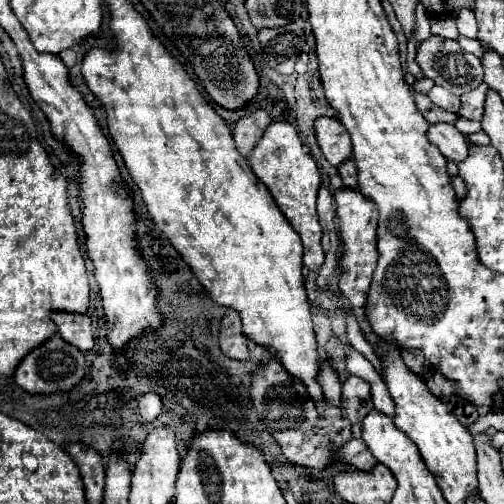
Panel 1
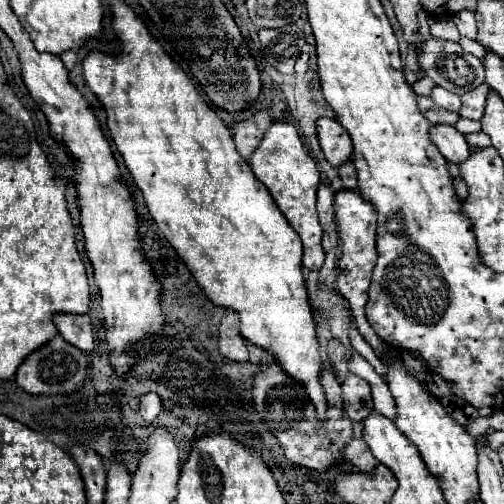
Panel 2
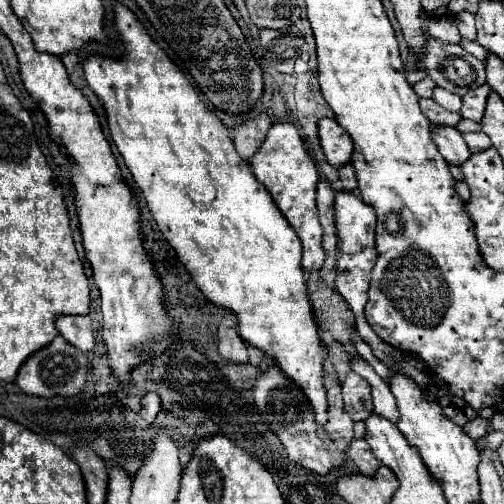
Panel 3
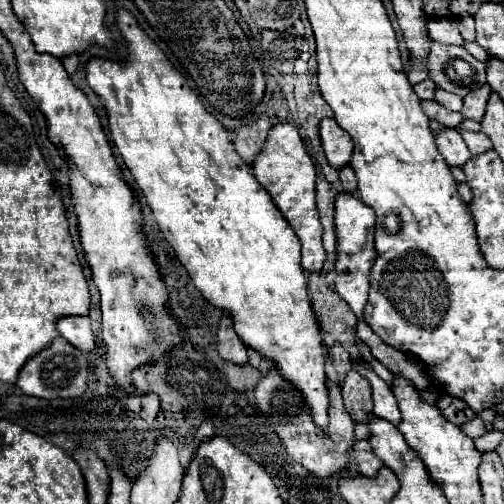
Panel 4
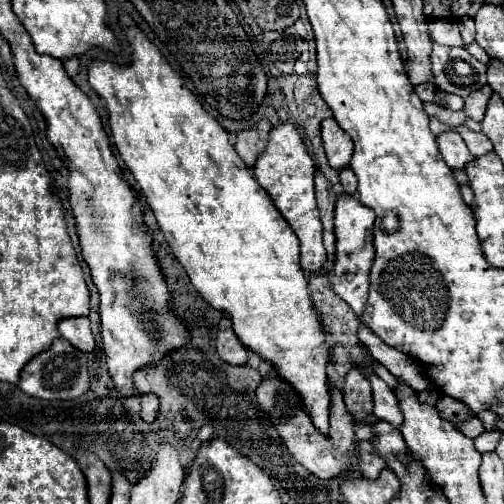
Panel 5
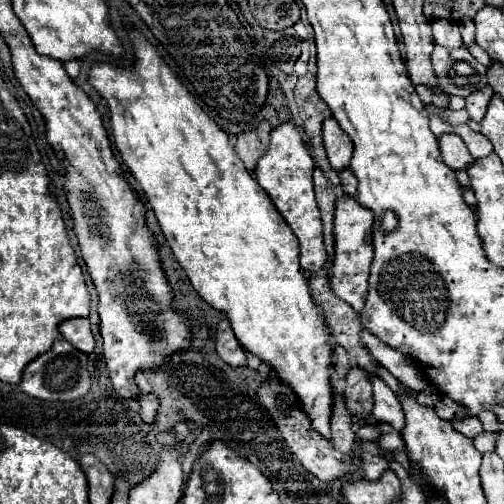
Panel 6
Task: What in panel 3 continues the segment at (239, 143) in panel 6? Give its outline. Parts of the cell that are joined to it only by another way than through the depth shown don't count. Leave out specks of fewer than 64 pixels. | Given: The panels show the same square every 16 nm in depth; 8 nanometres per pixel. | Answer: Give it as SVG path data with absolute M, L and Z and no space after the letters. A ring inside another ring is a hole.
M258 114L254 120L238 126L234 130L234 144L236 144L236 152L250 162L254 152L260 150L260 144L264 142L264 136L268 132L268 128L272 126L270 118L266 114Z

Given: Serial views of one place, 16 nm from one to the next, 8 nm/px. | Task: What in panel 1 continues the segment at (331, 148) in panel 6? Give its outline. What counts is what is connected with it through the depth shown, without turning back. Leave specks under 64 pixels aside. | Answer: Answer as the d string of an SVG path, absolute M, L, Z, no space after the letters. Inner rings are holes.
M318 118L316 120L316 138L332 166L340 166L352 154L352 142L346 128L336 118Z

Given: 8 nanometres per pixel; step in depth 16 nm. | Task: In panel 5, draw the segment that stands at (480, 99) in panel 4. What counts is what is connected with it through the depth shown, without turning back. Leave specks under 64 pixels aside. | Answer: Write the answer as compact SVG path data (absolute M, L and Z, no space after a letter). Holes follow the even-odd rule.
M486 84L484 88L472 92L470 96L466 96L466 98L464 98L464 100L466 100L464 110L466 110L468 118L472 118L472 120L476 120L476 122L482 122L490 96L492 96L492 88L490 88L488 84Z

